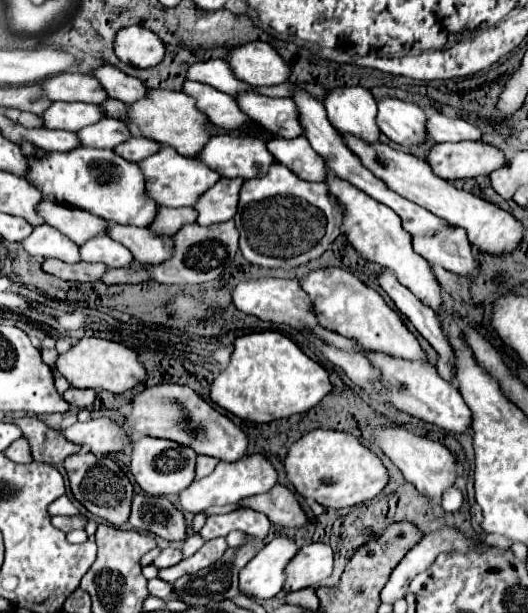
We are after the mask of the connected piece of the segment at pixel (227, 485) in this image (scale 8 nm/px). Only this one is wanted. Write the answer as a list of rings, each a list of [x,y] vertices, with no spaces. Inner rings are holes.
[[[249,454],[237,462],[219,462],[217,468],[209,476],[195,480],[187,490],[179,494],[179,506],[181,510],[197,514],[197,512],[207,510],[209,506],[233,504],[243,498],[269,492],[275,484],[277,484],[277,470],[273,468],[273,464],[261,454]]]

